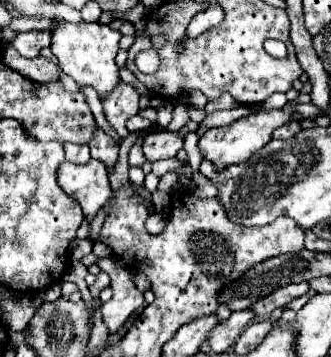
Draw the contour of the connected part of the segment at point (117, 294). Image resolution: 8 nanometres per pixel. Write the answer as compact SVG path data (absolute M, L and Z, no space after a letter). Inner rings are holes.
M119 257L99 259L99 267L111 277L111 289L113 289L113 297L101 305L103 319L109 331L117 331L133 311L145 305L145 299L143 293L135 287L131 271Z

